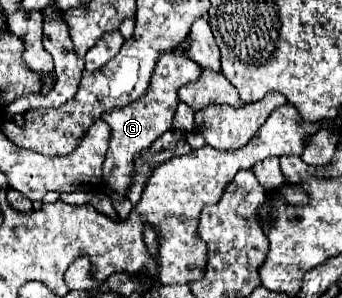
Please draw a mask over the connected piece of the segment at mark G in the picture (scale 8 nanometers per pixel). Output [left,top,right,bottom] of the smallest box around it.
[102,50,202,196]

